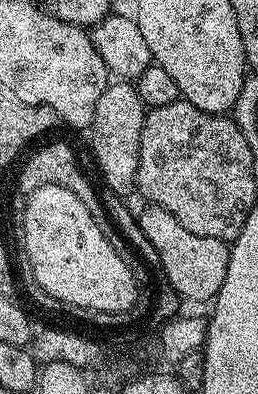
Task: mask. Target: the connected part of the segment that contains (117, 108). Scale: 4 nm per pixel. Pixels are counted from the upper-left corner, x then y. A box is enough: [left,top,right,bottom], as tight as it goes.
[90,81,145,196]

